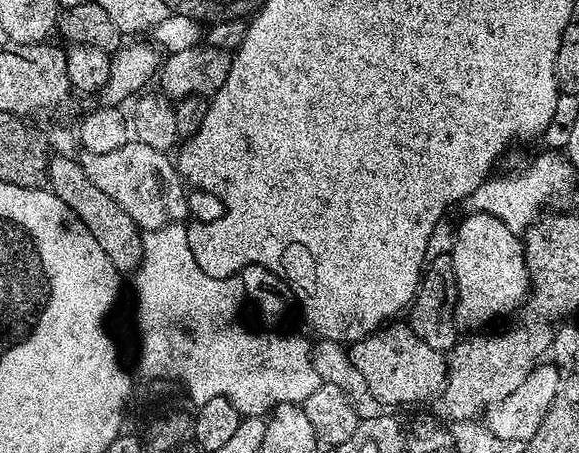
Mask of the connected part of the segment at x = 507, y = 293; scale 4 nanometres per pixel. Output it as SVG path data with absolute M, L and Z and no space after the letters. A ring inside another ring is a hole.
M468 211L466 215L454 229L455 241L450 252L453 274L457 278L454 317L467 330L479 330L491 326L487 324L506 312L514 313L527 299L527 267L520 233L509 230L509 226L505 226L501 218L493 218L493 214Z

